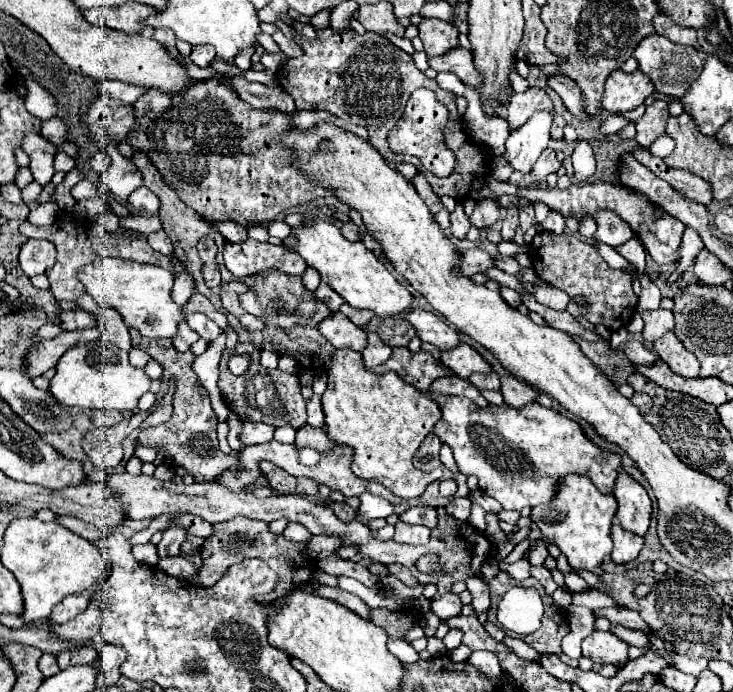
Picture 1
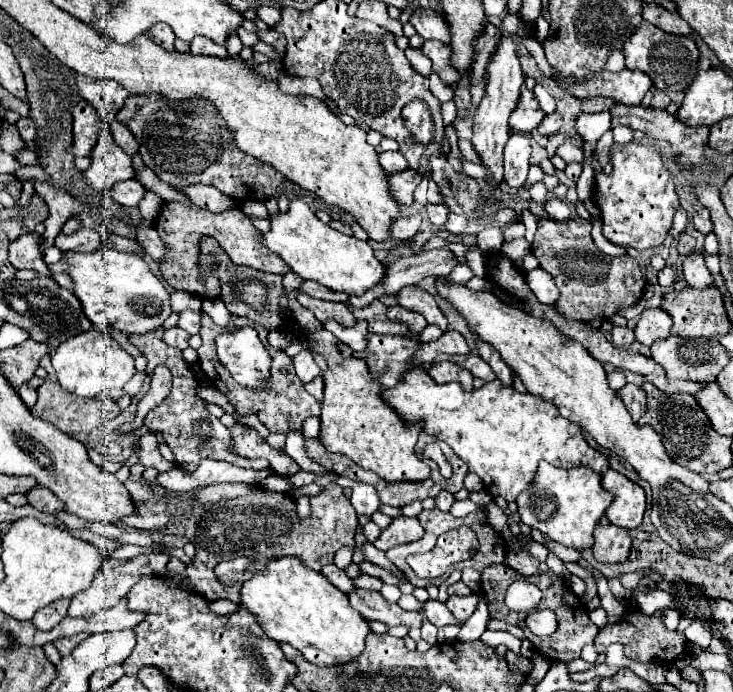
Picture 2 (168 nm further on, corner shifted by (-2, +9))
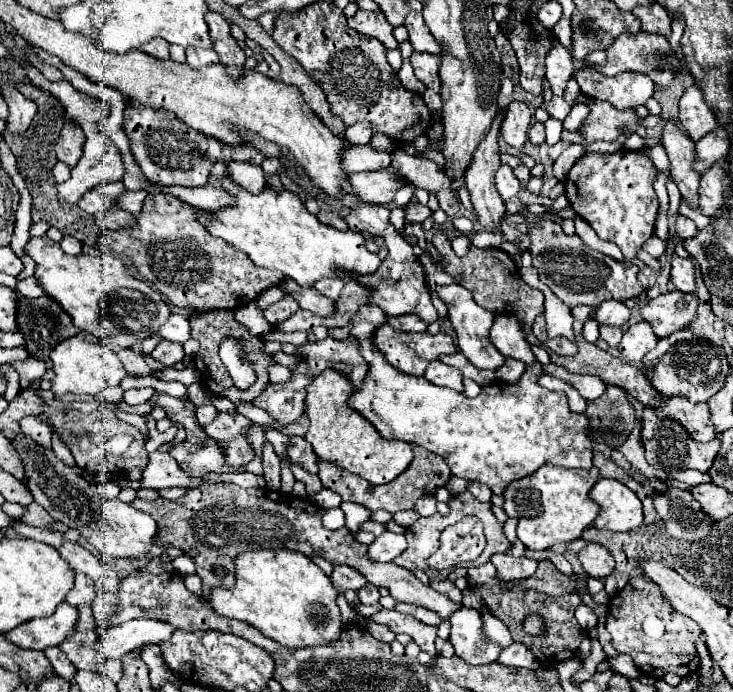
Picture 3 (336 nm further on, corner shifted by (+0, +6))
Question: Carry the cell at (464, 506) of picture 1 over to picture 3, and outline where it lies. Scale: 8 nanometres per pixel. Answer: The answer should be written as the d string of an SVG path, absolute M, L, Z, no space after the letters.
M423 496L423 498L419 498L419 502L415 502L413 510L417 510L421 516L433 516L433 514L437 514L437 498Z

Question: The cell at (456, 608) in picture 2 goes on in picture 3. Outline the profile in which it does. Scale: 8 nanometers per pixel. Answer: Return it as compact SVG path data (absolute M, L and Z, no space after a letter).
M461 606L451 614L449 624L449 640L459 658L471 664L487 664L499 658L501 648L493 642L487 642L481 634L481 614L477 610Z

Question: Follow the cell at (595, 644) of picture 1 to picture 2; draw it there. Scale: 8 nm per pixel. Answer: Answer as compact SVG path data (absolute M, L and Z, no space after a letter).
M629 605L625 609L623 619L619 619L615 625L607 625L597 633L595 639L595 647L599 653L603 653L611 643L621 643L625 647L625 655L633 661L641 661L641 663L661 663L661 665L671 665L675 663L675 659L683 653L689 653L689 643L685 639L683 633L679 631L669 631L661 619L661 613L655 615L643 615L635 605Z

